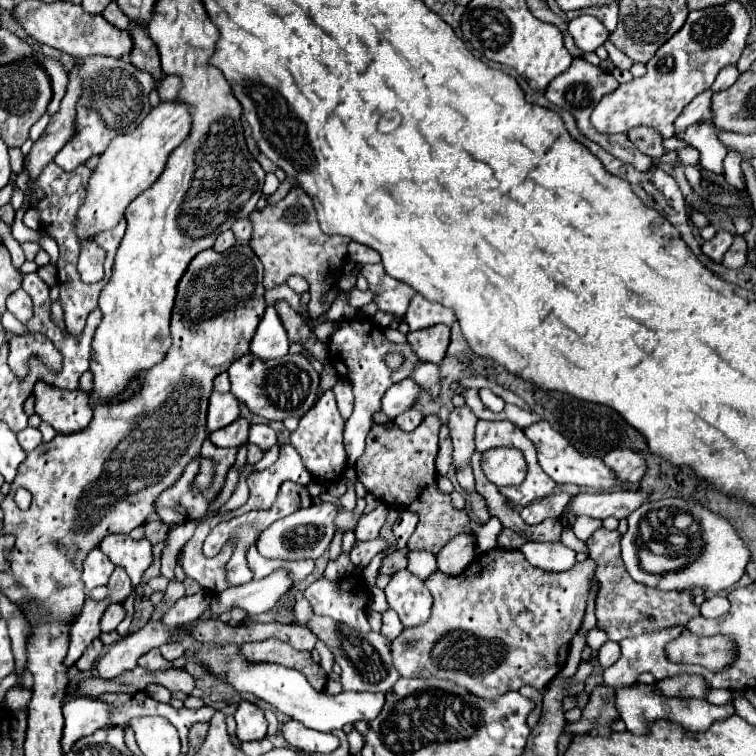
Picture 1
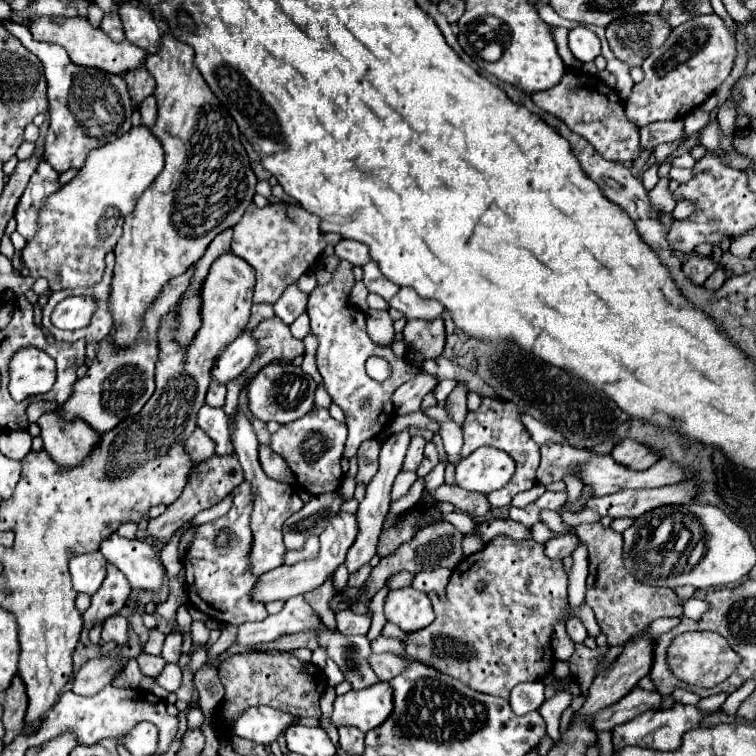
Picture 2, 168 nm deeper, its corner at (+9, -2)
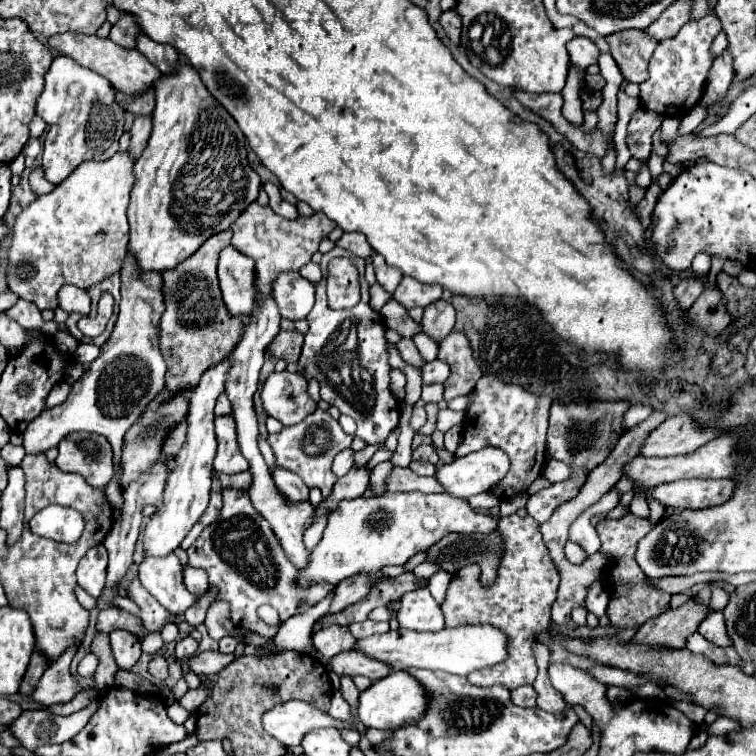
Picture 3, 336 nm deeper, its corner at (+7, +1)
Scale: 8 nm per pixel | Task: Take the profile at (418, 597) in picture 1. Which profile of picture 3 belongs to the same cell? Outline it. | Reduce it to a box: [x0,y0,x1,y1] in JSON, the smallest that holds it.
[397,587,445,631]

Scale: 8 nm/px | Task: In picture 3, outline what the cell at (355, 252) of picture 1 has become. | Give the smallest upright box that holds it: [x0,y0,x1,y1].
[335,233,373,259]

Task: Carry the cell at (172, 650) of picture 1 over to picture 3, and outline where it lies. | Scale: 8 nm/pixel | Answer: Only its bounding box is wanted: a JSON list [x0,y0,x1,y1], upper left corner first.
[175,637,199,659]

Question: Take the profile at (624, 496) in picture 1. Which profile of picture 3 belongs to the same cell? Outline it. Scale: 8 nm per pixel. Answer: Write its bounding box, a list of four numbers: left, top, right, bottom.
[645,479,735,509]

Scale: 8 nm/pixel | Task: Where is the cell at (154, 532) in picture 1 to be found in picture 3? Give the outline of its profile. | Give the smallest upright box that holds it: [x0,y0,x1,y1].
[215,471,251,491]

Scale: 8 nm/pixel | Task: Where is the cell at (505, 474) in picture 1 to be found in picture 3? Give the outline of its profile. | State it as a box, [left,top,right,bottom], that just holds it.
[435,447,509,499]

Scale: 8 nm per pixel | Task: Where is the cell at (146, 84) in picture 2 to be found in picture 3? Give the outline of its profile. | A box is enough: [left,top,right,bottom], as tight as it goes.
[117,89,155,115]

